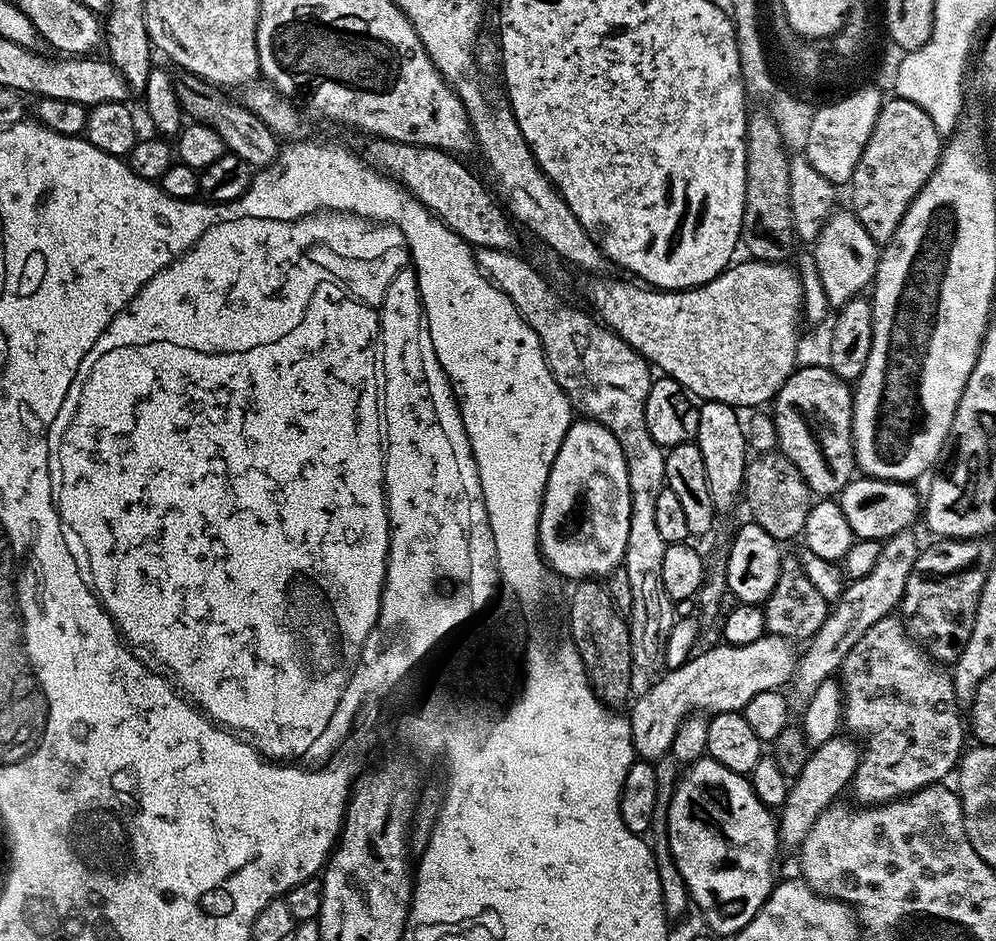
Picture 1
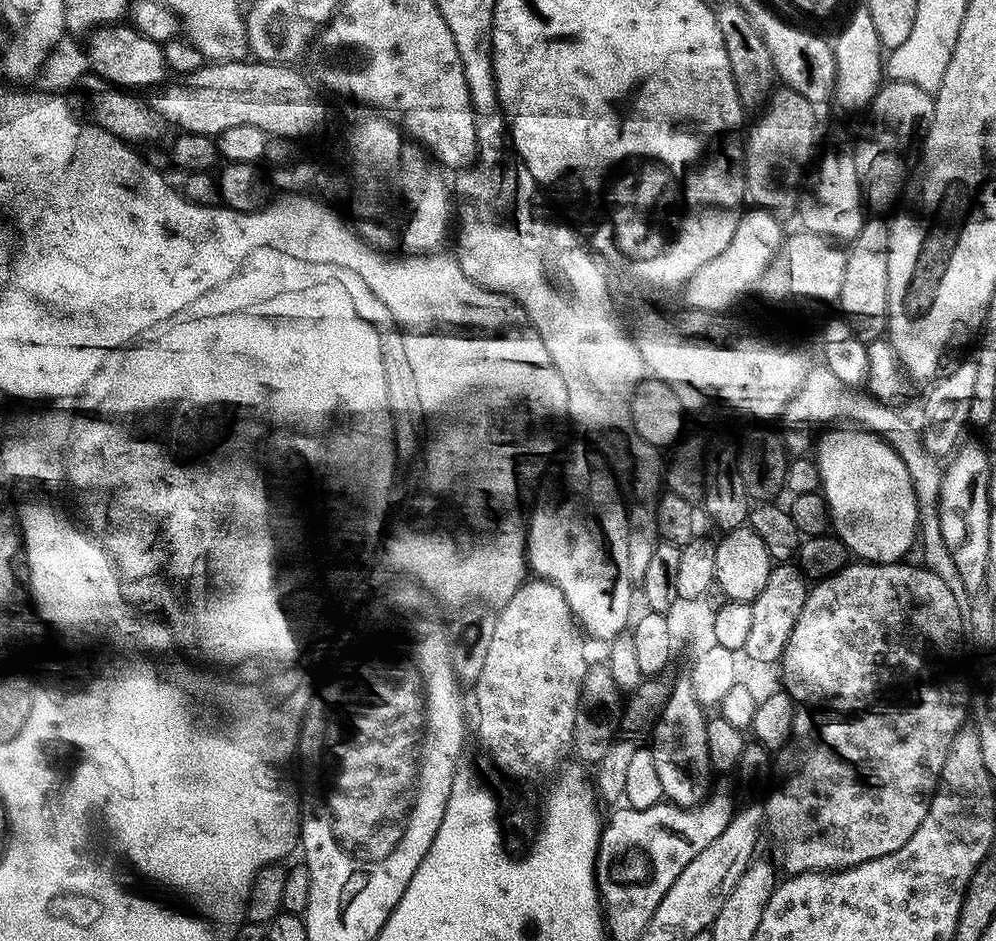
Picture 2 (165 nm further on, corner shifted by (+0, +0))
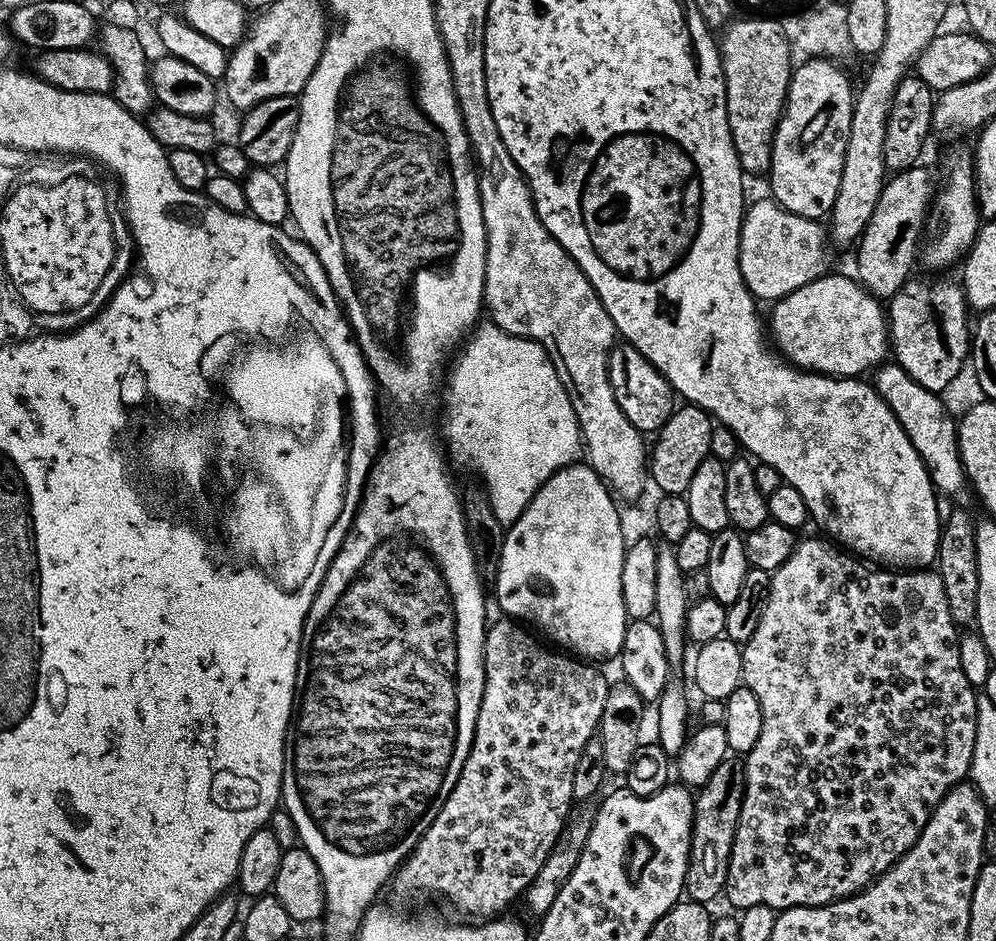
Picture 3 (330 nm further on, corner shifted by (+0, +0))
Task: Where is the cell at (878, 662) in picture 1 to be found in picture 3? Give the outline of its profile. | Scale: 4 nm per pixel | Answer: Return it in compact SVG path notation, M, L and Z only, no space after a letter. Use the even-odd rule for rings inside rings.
M801 539L795 545L790 556L778 566L776 571L771 573L772 581L768 591L768 601L762 610L762 618L758 618L758 630L754 630L752 637L742 646L744 654L742 658L742 670L744 671L742 684L753 692L754 697L758 700L758 706L761 707L761 732L758 734L753 748L747 752L742 760L744 766L744 797L741 802L741 816L738 818L737 832L734 834L733 850L730 854L729 870L726 874L723 890L723 895L728 896L729 902L736 908L776 908L775 910L783 910L785 908L797 908L798 906L822 906L863 892L886 869L897 864L912 849L914 842L922 834L926 822L932 817L932 809L937 808L946 793L952 791L954 785L961 783L972 770L978 692L962 670L958 631L956 632L956 624L952 621L952 608L948 605L950 593L944 589L940 573L936 570L885 570L880 566L869 566L863 559L849 554L843 547L837 546L827 539L824 540L802 541Z

